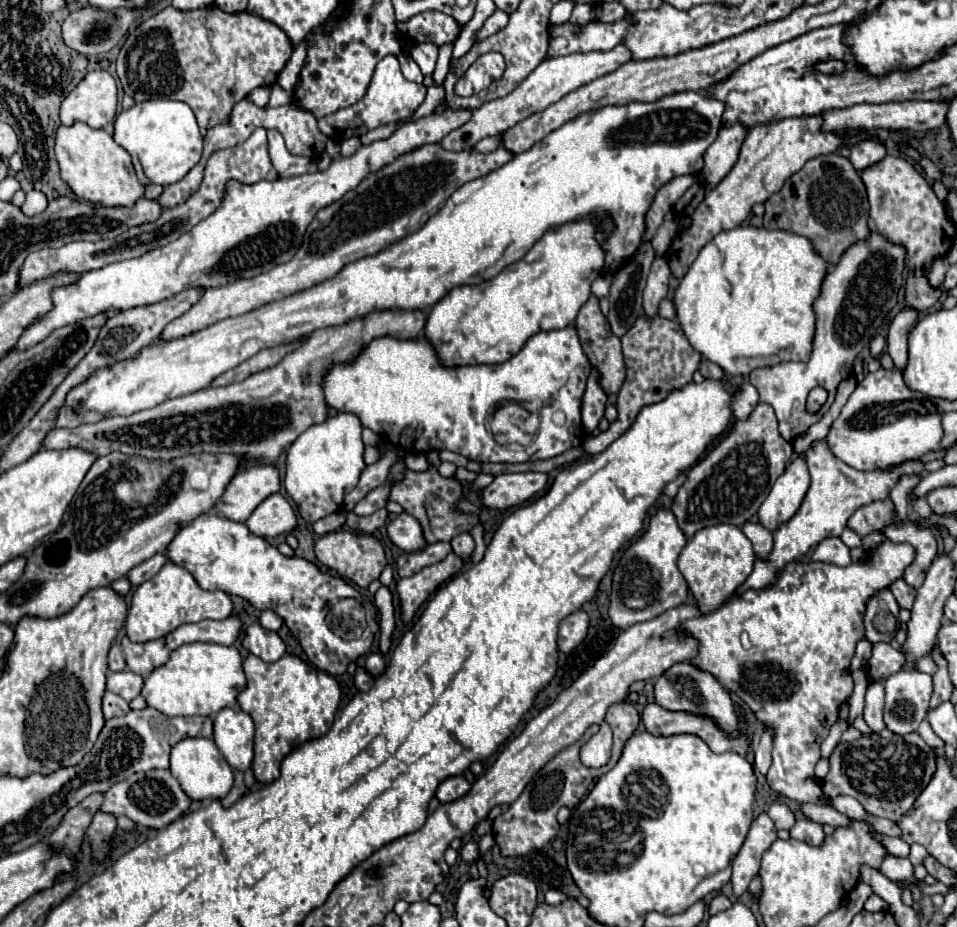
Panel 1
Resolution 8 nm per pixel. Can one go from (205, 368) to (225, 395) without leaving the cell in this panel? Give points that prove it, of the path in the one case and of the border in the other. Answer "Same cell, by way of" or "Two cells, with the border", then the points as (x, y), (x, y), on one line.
Two cells, with the border (139, 412), (140, 410), (148, 410), (148, 408), (155, 408), (166, 400), (187, 396), (210, 386)

